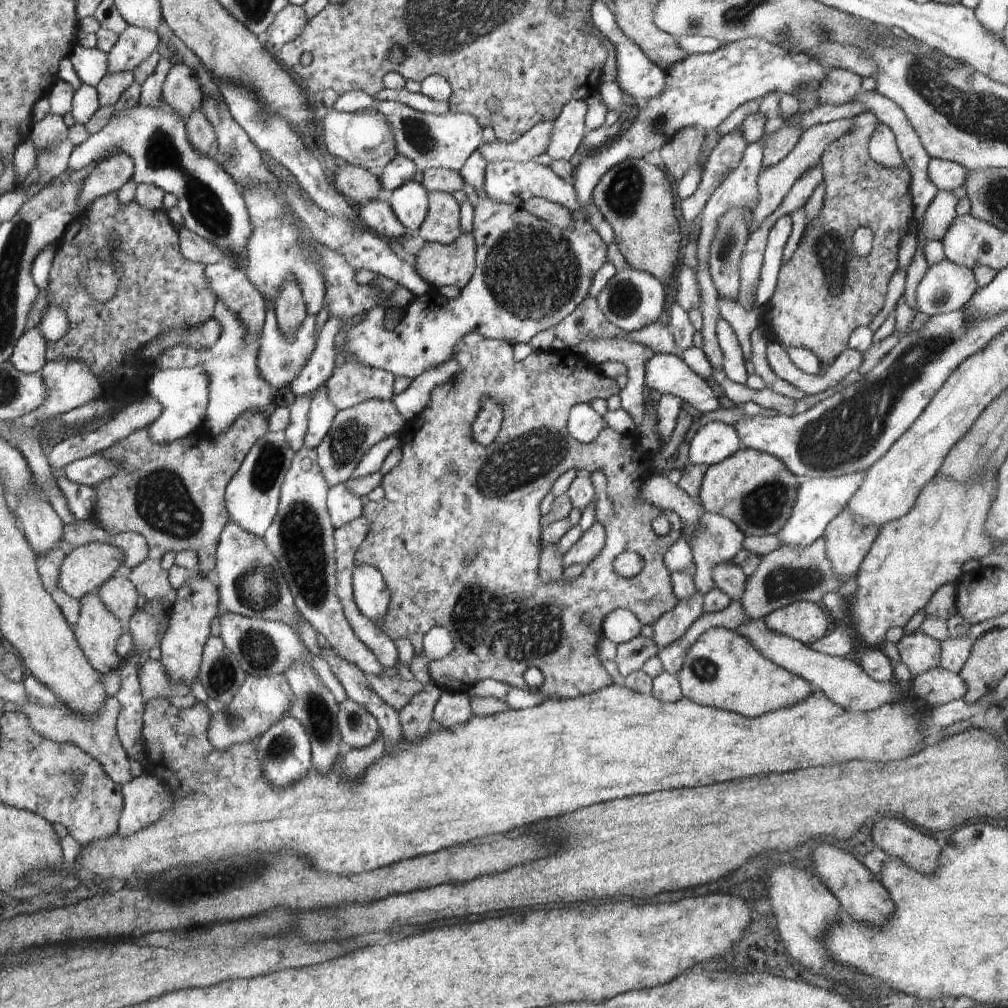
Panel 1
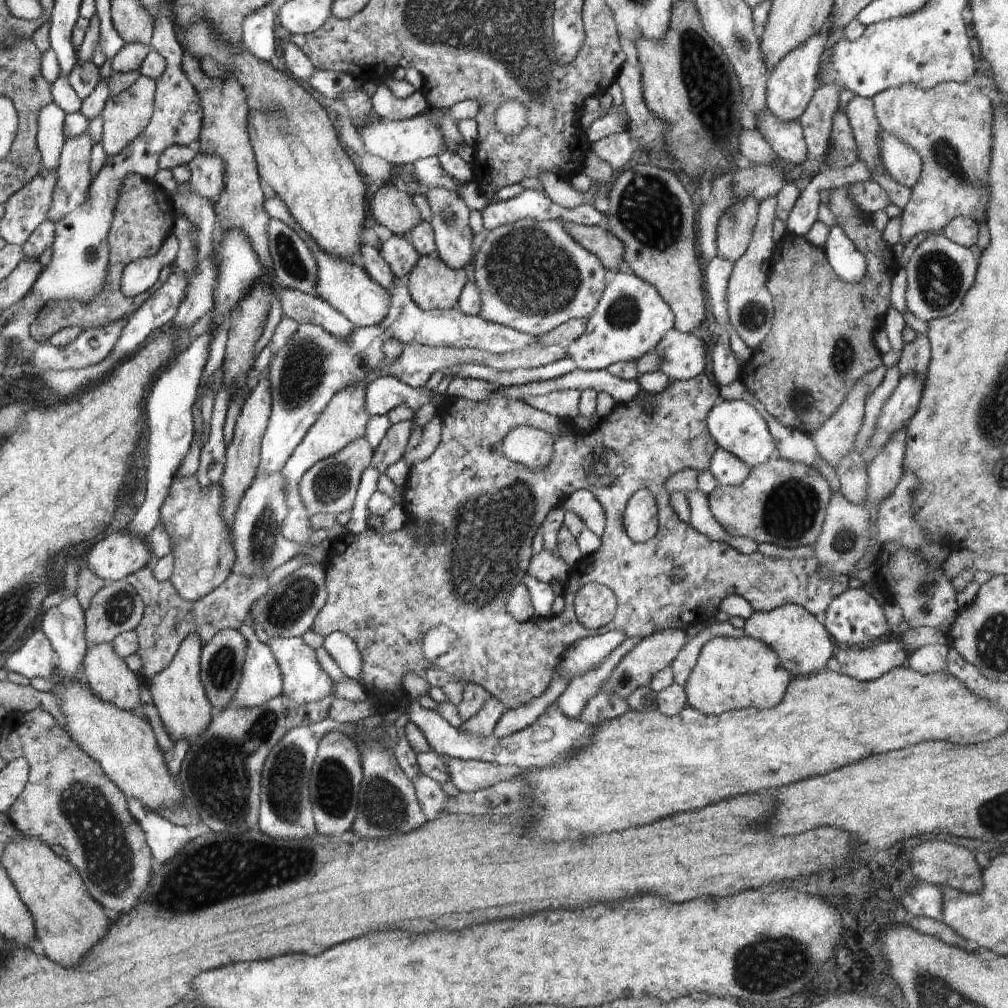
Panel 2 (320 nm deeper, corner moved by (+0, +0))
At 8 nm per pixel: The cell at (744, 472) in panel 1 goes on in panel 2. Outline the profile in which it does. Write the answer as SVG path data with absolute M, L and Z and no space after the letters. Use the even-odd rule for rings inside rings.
M772 456L764 464L752 467L748 478L740 486L718 484L707 499L714 518L730 536L746 537L758 544L770 542L784 548L798 548L808 544L814 545L817 542L832 495L828 480L818 469Z

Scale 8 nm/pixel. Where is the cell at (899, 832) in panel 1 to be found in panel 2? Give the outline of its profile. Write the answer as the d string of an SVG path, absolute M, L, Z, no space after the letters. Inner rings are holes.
M930 841L919 844L910 854L913 873L924 882L939 887L950 887L966 894L975 895L982 890L982 868L976 864L970 850L946 841Z

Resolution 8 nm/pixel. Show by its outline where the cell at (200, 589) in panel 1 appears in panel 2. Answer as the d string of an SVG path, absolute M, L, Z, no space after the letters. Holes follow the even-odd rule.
M196 633L186 637L170 664L153 678L149 686L153 704L174 744L184 738L189 743L193 743L207 729L212 720L213 706L200 680L202 647Z

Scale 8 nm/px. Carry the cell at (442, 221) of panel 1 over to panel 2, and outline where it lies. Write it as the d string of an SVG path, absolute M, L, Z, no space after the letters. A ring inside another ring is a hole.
M434 187L426 190L424 196L432 211L432 228L437 246L438 258L444 261L446 266L451 269L465 269L468 264L473 262L475 254L472 248L474 234L469 223L469 209L466 203L458 196L458 193Z

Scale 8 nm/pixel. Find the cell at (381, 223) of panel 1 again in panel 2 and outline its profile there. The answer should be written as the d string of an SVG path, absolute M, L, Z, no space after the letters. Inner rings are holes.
M393 234L387 241L380 243L379 251L388 263L395 278L408 277L420 258L416 249L406 236Z

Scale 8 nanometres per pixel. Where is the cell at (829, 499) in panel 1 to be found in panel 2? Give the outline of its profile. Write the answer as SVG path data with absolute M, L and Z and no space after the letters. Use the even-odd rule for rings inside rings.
M917 375L901 376L898 387L894 390L886 402L882 414L880 414L879 428L872 440L872 446L868 446L860 454L868 465L877 455L877 452L882 450L890 436L904 425L908 426L909 420L914 416L921 402L921 394L925 389L925 384L917 378Z

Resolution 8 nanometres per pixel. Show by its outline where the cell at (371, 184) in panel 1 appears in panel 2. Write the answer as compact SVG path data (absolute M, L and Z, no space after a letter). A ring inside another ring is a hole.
M384 184L368 204L371 219L386 226L393 234L408 236L422 220L412 195L393 184Z

